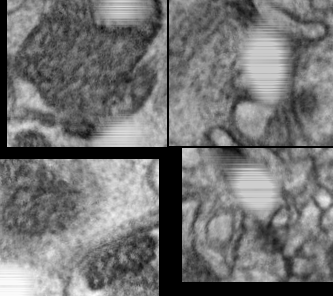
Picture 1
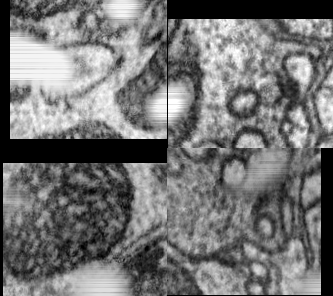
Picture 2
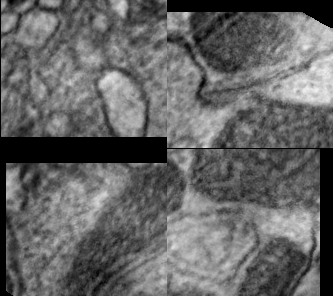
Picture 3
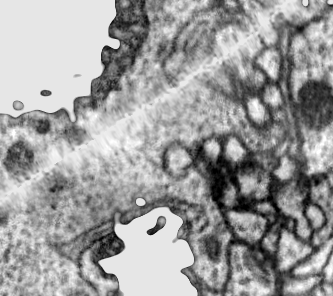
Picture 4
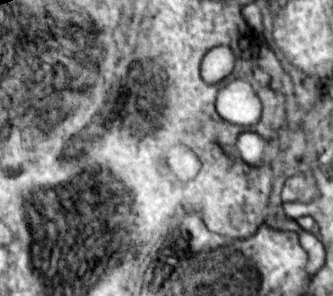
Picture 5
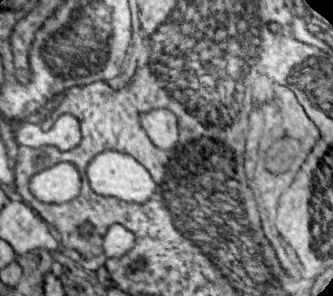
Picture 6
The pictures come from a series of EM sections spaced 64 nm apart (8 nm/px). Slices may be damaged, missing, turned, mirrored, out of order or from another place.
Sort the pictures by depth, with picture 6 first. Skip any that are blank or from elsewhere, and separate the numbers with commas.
6, 3, 2, 5, 1, 4

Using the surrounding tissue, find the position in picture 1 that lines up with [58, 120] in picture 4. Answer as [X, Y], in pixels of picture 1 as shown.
[70, 115]

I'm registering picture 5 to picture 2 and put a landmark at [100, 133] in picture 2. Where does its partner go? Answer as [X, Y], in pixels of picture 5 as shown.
[99, 169]

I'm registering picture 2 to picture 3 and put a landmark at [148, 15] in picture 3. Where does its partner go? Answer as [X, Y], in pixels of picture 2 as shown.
[224, 254]

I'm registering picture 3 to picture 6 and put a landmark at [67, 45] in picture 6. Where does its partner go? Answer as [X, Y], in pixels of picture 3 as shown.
[228, 27]

